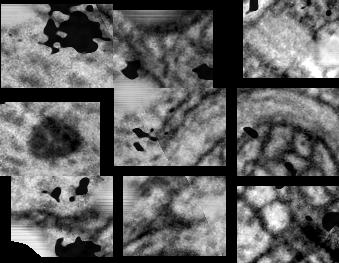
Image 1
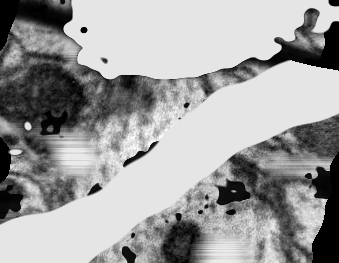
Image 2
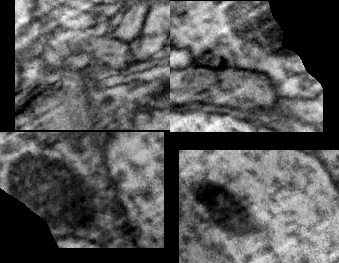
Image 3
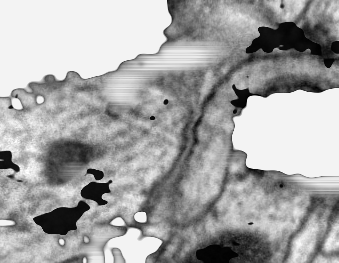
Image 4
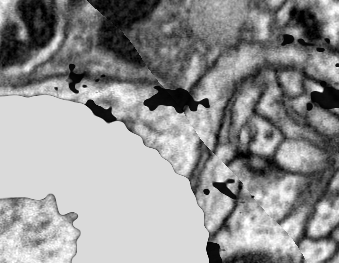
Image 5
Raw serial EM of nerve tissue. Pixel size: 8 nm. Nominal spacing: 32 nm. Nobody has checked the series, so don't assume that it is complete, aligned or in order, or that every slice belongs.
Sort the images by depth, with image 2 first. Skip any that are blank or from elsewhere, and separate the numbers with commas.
2, 1, 4, 5, 3

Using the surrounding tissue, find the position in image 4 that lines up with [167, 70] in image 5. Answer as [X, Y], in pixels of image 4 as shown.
[181, 85]

